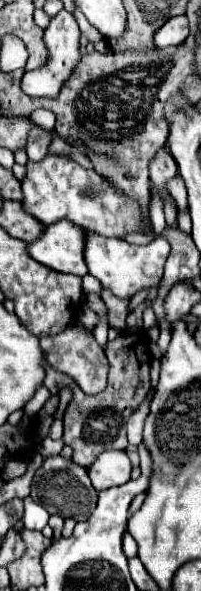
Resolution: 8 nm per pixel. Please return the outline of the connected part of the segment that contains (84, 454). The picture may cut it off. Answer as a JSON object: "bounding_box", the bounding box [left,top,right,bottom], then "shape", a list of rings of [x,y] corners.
{"bounding_box":[46,290,150,468],"shape":[[[108,290],[102,292],[102,300],[108,306],[108,320],[112,322],[114,328],[120,330],[120,336],[114,342],[108,342],[108,364],[110,364],[110,374],[108,374],[108,386],[100,394],[88,396],[80,392],[78,384],[74,384],[70,378],[62,382],[54,370],[48,372],[46,386],[52,390],[52,394],[58,396],[60,384],[68,386],[72,390],[72,400],[66,406],[64,414],[64,444],[68,444],[72,452],[72,462],[88,468],[96,456],[104,450],[126,450],[128,440],[126,440],[126,420],[130,414],[138,408],[138,404],[146,398],[150,390],[150,350],[148,350],[148,336],[142,332],[130,332],[126,328],[126,316],[128,316],[128,300],[114,298]]]}

